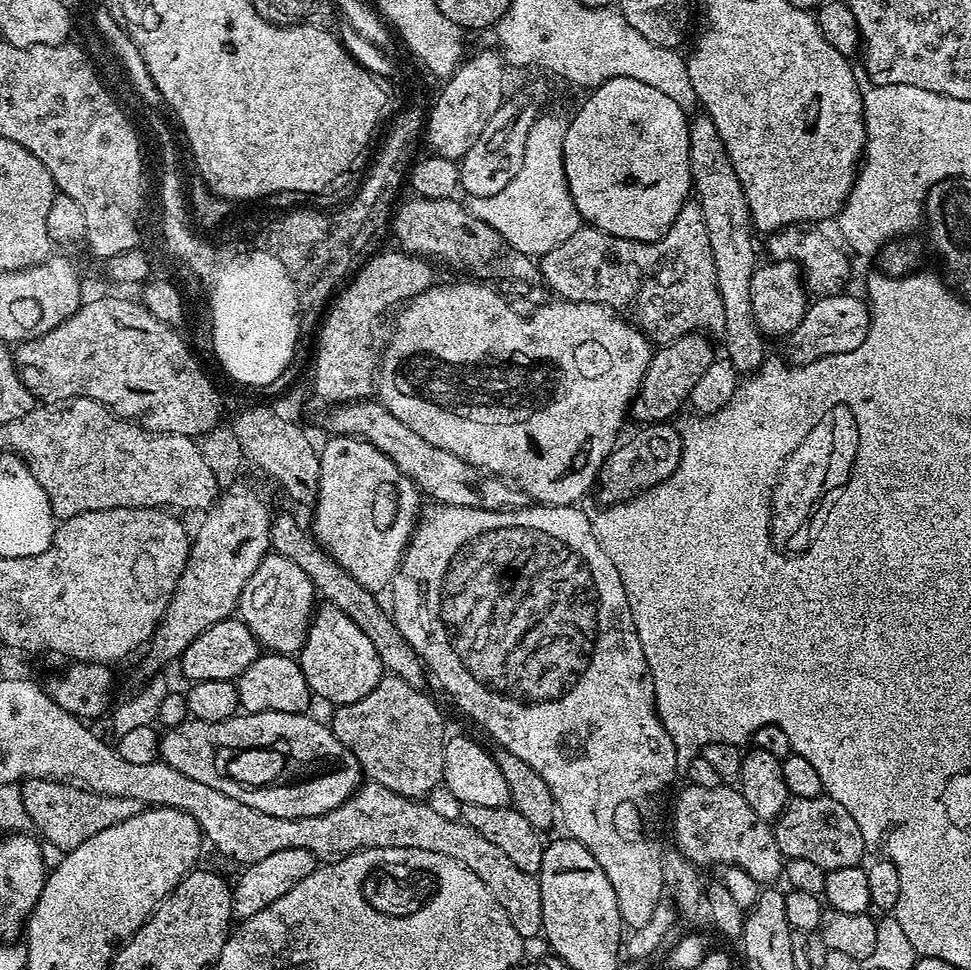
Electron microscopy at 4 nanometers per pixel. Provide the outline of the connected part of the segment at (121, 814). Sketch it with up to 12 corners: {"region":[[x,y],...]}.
{"region":[[51,778],[23,781],[31,827],[61,853],[142,811]]}

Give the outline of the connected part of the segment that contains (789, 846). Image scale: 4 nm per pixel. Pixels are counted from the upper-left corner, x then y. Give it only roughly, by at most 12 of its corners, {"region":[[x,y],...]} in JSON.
{"region":[[826,794],[789,799],[778,850],[827,873],[866,855],[858,822]]}

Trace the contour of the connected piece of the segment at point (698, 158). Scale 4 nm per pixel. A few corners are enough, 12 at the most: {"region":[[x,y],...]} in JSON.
{"region":[[712,120],[689,123],[690,170],[737,373],[766,359],[745,191]]}

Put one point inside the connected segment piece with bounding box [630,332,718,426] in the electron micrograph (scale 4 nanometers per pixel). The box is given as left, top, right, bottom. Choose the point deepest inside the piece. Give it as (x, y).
(669, 379)

